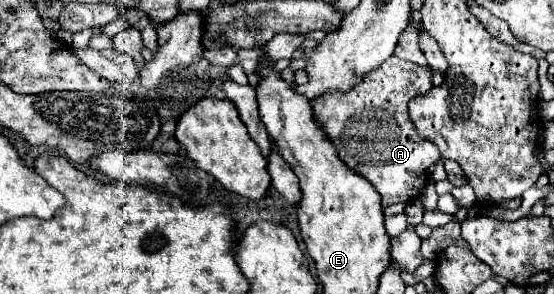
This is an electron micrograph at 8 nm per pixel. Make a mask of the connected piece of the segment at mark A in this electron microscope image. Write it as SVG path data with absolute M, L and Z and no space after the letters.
M390 56L378 70L368 72L366 78L350 92L346 92L342 96L338 96L338 94L322 96L322 98L314 100L314 104L312 104L316 124L322 128L326 138L332 140L332 144L336 146L338 158L342 158L350 170L364 176L378 190L378 194L382 196L382 208L386 208L390 204L398 204L398 202L406 204L412 198L418 198L422 188L428 182L428 168L440 160L438 148L434 144L422 140L422 136L418 136L414 132L410 118L406 118L406 104L412 98L428 92L432 86L434 84L432 84L430 68L422 68L422 66L410 64L406 60L398 60L396 56Z

